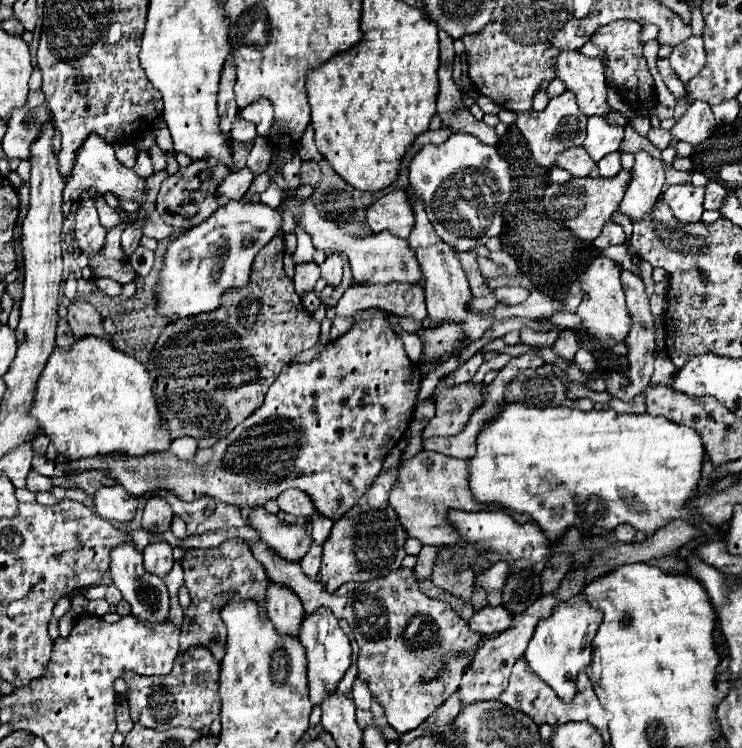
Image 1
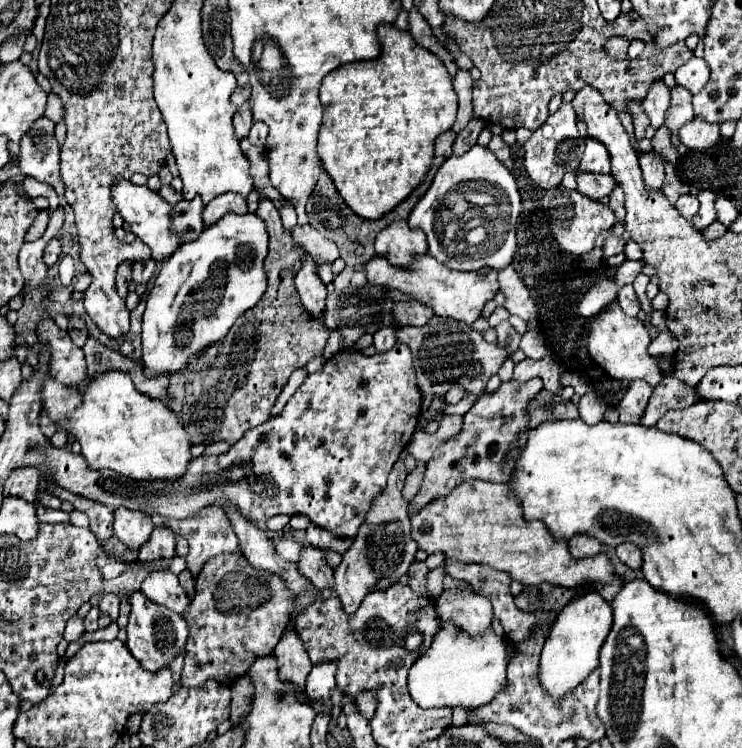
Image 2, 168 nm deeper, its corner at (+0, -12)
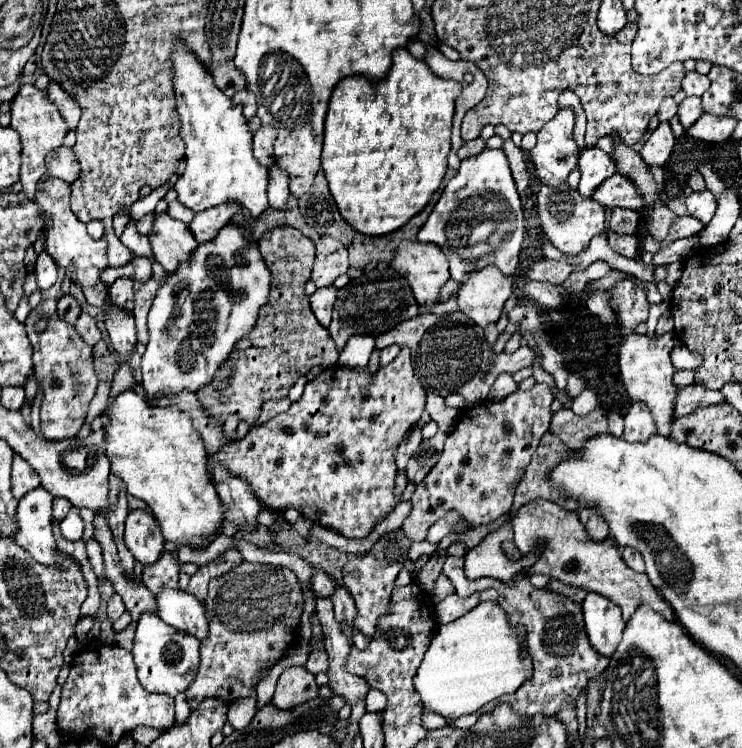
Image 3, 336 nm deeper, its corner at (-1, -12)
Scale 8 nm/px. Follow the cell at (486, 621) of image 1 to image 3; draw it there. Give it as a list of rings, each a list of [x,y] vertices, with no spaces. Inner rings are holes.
[[[457,594],[447,596],[445,600],[441,600],[437,604],[437,618],[439,624],[447,624],[451,620],[457,620],[459,616],[463,616],[465,612],[469,612],[471,608],[475,608],[479,604],[479,594],[473,594],[469,598],[461,598]]]

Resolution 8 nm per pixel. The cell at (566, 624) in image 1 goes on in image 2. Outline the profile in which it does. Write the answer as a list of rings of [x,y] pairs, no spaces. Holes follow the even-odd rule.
[[[586,594],[584,598],[568,604],[558,620],[552,624],[550,636],[542,648],[540,656],[540,684],[552,698],[562,698],[570,690],[574,690],[596,666],[598,666],[598,650],[608,636],[612,626],[612,608],[610,604],[598,594]]]

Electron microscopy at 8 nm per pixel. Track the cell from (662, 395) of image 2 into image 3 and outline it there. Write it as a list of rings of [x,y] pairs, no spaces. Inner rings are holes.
[[[687,386],[687,388],[679,388],[677,394],[677,404],[675,404],[675,416],[685,416],[691,410],[703,408],[703,406],[711,406],[711,404],[723,404],[725,396],[721,392],[703,388],[703,386]]]

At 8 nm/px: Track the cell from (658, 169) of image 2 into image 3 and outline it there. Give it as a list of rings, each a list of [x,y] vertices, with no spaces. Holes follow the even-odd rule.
[[[661,122],[659,128],[649,136],[649,140],[645,142],[645,146],[641,148],[641,158],[645,160],[645,164],[665,164],[671,156],[675,144],[675,136],[671,132],[669,122]]]

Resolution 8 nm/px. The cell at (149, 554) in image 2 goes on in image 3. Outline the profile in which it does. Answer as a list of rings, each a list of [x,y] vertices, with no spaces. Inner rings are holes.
[[[165,550],[155,564],[145,566],[141,582],[153,596],[157,596],[163,588],[179,588],[179,568],[175,554]]]

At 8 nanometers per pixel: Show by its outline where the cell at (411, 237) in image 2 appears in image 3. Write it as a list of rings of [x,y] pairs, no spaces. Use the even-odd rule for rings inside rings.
[[[403,242],[391,268],[399,270],[409,280],[415,300],[425,308],[439,302],[441,286],[451,278],[449,262],[435,244]]]

